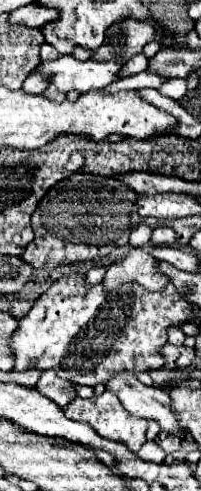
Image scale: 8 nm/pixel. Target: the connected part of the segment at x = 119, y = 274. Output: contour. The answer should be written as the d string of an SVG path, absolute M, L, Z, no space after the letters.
M133 248L133 252L127 254L127 258L107 268L101 282L107 290L115 290L127 282L137 282L147 290L159 290L165 288L171 282L171 278L159 270L159 260L153 258L147 250Z

